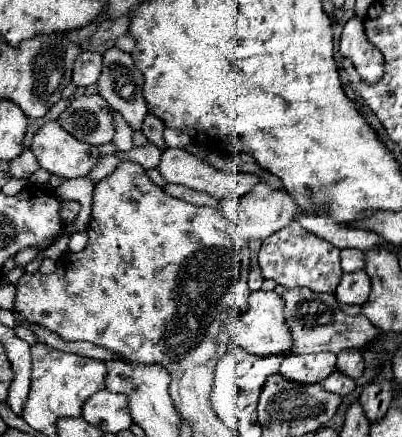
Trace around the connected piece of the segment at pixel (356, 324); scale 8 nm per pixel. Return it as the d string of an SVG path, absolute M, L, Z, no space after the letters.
M293 288L285 290L281 298L285 302L287 326L291 328L295 342L291 354L315 354L315 352L339 354L339 350L351 350L351 348L363 352L381 336L381 330L377 330L363 314L347 316L345 312L341 312L335 294L315 294L313 290L307 288Z

